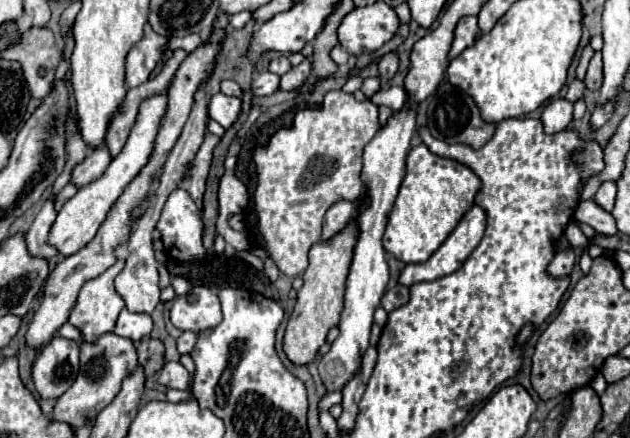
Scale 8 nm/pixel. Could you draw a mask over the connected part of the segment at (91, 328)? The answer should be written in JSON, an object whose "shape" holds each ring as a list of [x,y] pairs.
{"shape":[[[117,258],[117,262],[105,270],[101,276],[89,280],[69,314],[69,324],[77,326],[83,332],[85,342],[95,342],[97,336],[113,332],[117,322],[117,314],[125,308],[123,298],[115,292],[113,280],[123,270],[125,260]]]}

